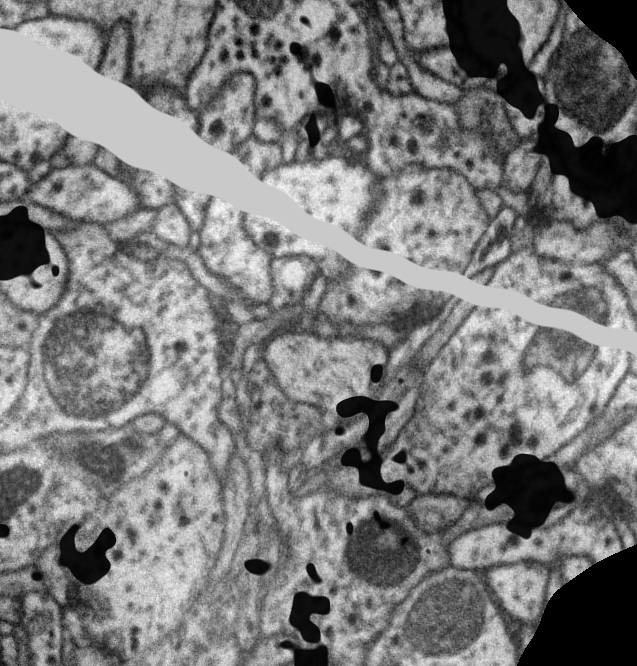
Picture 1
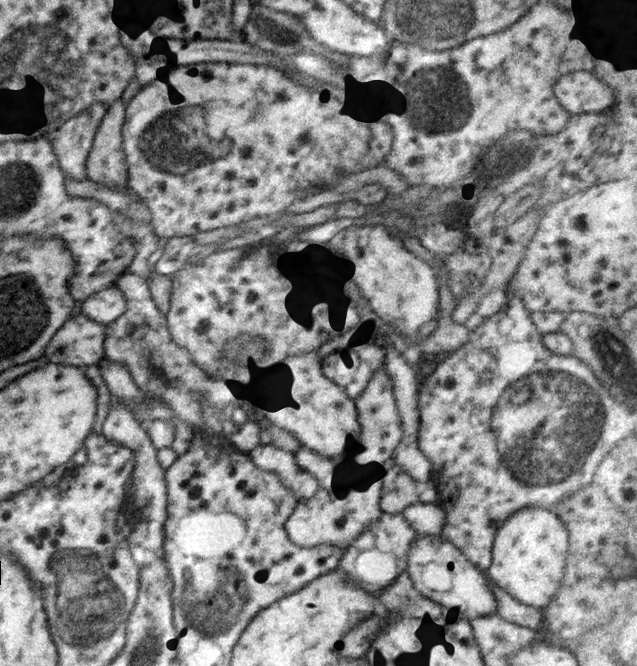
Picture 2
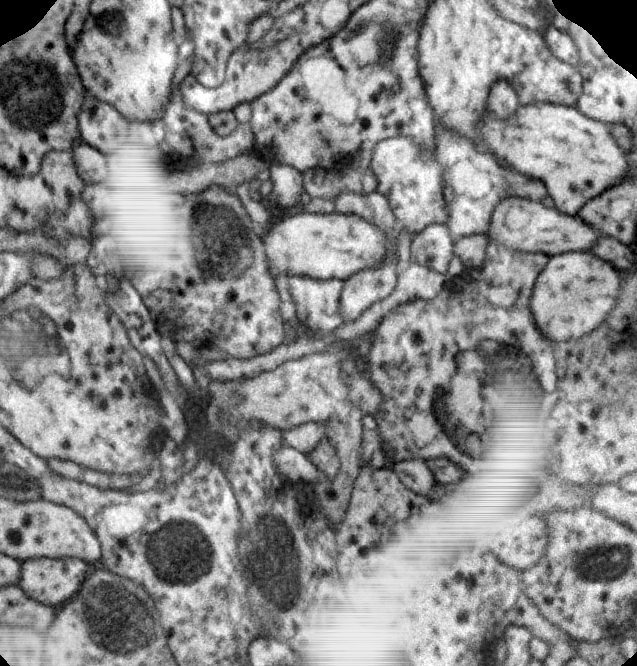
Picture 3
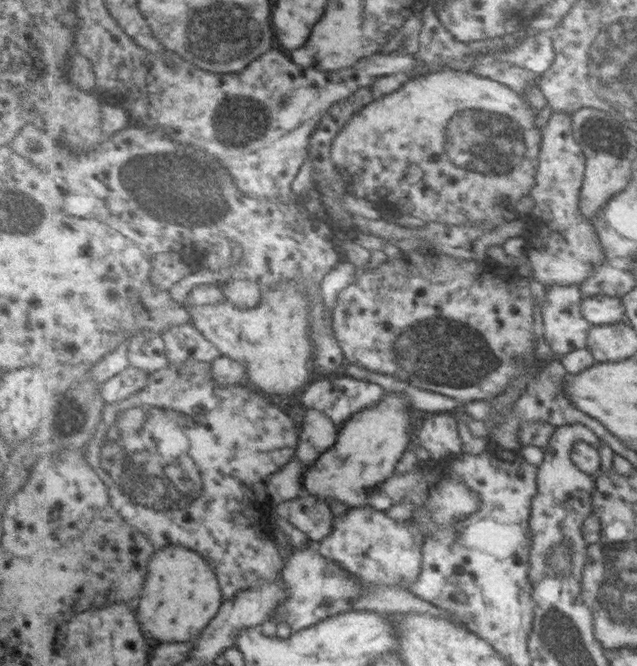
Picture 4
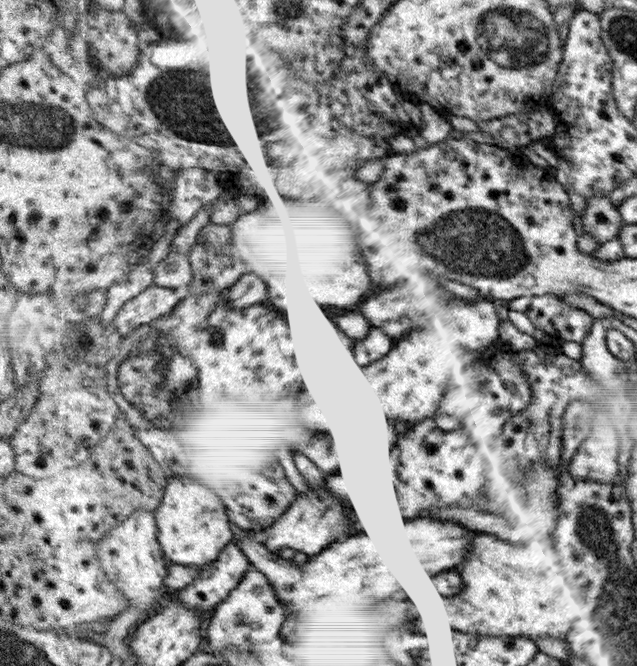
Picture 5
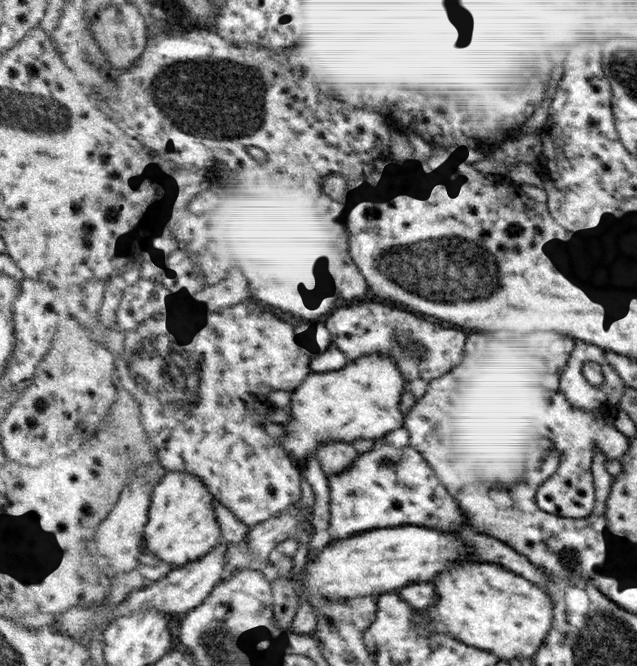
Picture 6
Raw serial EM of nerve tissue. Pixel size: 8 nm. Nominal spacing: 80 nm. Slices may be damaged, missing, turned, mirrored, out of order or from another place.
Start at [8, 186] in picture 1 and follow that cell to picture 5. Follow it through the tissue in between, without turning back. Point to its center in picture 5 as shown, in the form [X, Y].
[247, 629]

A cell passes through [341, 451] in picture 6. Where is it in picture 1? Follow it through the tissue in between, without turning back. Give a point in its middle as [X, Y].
[172, 225]

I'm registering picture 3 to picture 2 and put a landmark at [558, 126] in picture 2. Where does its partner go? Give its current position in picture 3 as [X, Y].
[284, 621]

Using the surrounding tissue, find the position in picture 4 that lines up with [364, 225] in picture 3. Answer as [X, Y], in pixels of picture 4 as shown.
[368, 476]

